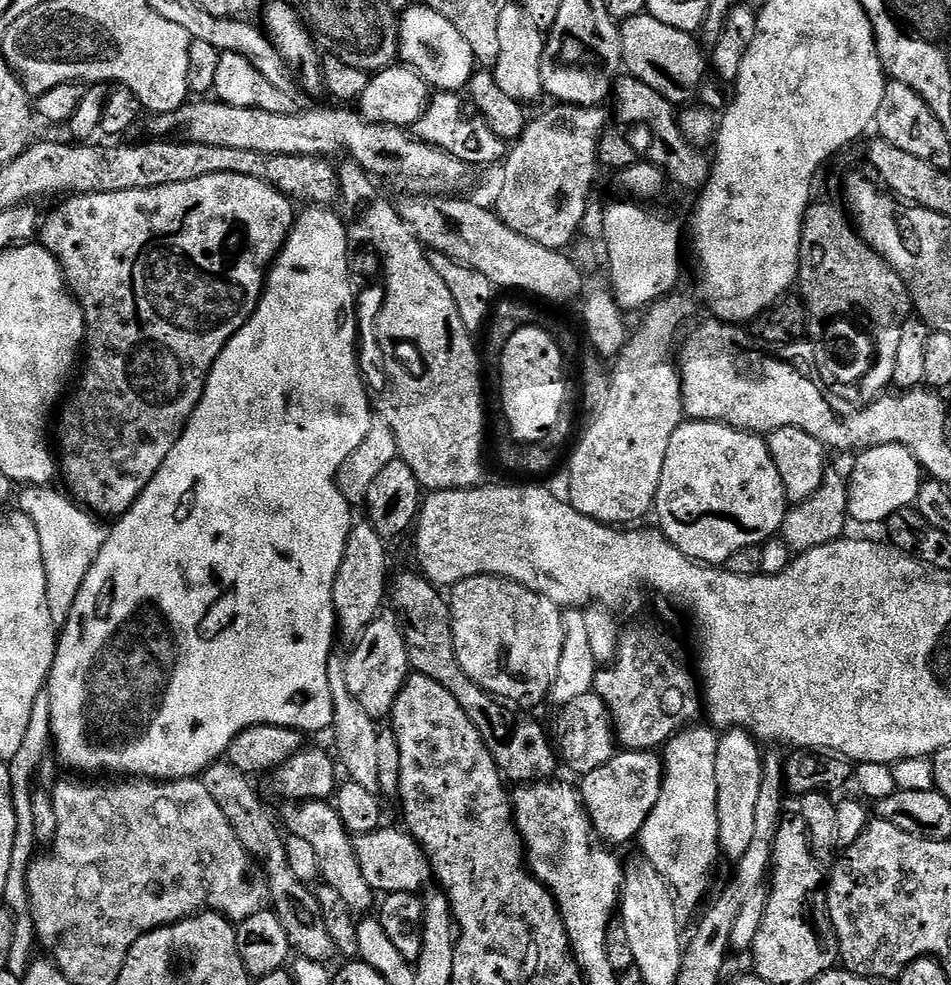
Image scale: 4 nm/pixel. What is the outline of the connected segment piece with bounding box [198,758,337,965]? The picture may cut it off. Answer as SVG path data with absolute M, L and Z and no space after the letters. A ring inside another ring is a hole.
M221 758L211 764L199 777L202 786L210 790L210 798L226 814L226 822L234 826L234 834L238 834L238 842L242 842L244 849L254 859L260 861L266 878L268 879L268 899L271 911L276 913L278 922L286 929L286 938L290 942L292 952L297 957L313 960L327 965L331 956L337 955L334 941L326 931L326 922L322 922L322 906L318 906L315 891L307 884L300 884L298 877L290 871L290 861L286 859L286 839L278 816L268 809L268 804L256 793L253 781L243 772L229 764L227 759ZM277 824L277 825L276 825ZM281 832L281 833L280 833Z

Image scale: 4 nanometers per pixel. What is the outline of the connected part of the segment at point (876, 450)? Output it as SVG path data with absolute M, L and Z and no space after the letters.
M901 444L874 446L863 449L855 460L852 476L847 477L848 515L855 523L883 525L890 514L915 505L922 483L922 464L912 448Z

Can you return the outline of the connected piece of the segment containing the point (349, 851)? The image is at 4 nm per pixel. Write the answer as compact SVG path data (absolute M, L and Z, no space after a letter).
M302 800L288 802L283 806L283 827L291 835L303 838L313 848L318 857L320 880L334 886L352 913L371 913L378 900L377 893L373 892L370 882L366 882L366 877L362 875L362 866L358 866L358 854L352 845L354 837L346 830L346 826L342 826L342 818L338 818L335 807L326 800Z

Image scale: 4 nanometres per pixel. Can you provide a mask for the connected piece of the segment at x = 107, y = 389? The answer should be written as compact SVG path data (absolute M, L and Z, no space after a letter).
M214 173L208 177L196 178L190 182L179 182L177 185L154 186L153 189L132 189L118 190L116 193L86 193L84 195L69 195L65 204L60 204L53 210L49 216L43 217L42 223L38 229L38 240L46 251L60 263L60 269L64 271L64 280L68 284L68 290L76 297L76 301L80 303L80 309L84 315L84 331L86 333L86 347L82 352L82 368L84 364L84 373L80 376L80 385L76 388L76 393L72 396L72 401L68 405L65 403L59 409L58 420L60 416L60 452L58 448L58 472L68 485L67 491L77 504L84 505L89 512L97 517L112 516L111 518L119 518L127 512L128 507L139 498L142 490L146 490L146 486L150 486L150 482L154 478L154 474L158 474L158 470L162 466L162 462L166 462L166 454L170 454L170 450L174 450L174 446L180 440L180 435L184 433L184 428L188 424L189 418L194 414L194 410L198 406L198 402L204 393L204 387L208 381L210 370L214 366L214 362L218 358L218 354L222 354L222 350L230 342L230 338L234 338L234 334L238 334L238 330L242 330L242 326L246 326L246 322L254 314L254 310L260 304L260 295L264 292L264 282L268 274L269 268L272 267L275 258L280 249L284 247L284 243L288 240L288 235L292 232L294 223L294 207L293 201L289 197L281 193L275 186L268 184L266 181L260 181L258 178L247 177L245 174L236 173Z

